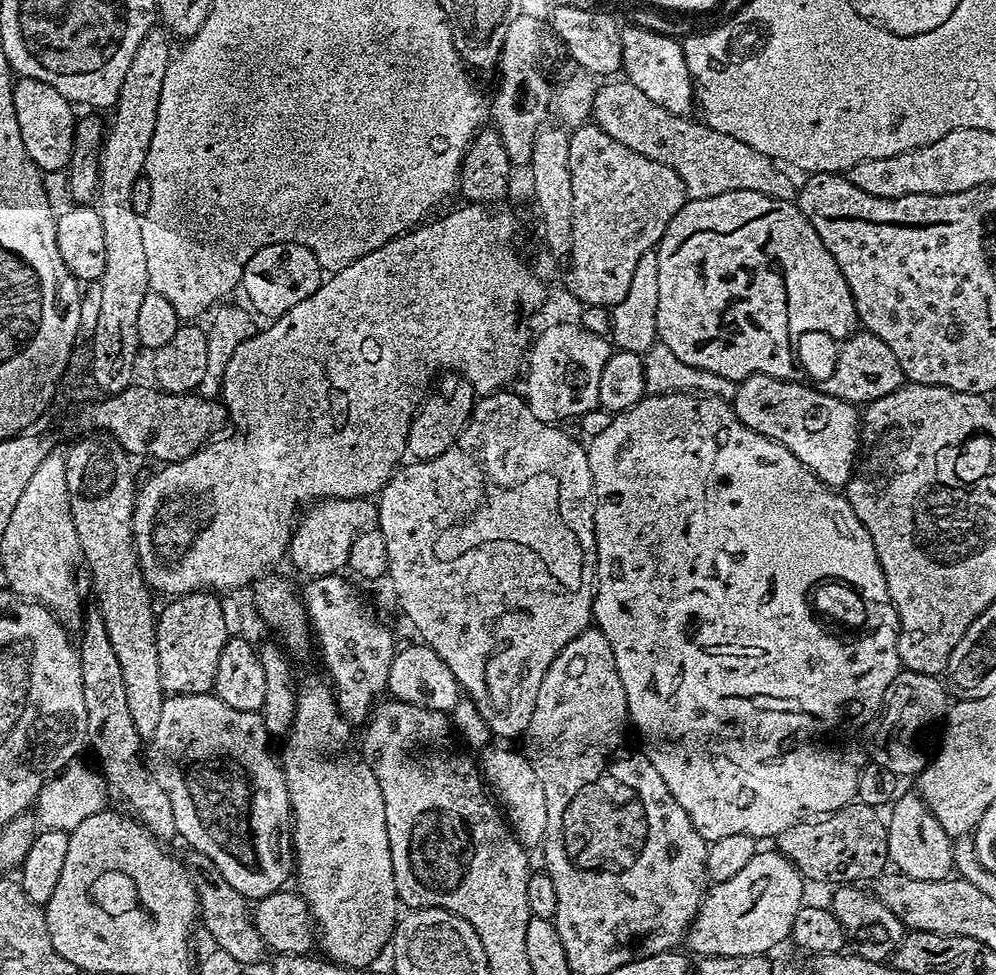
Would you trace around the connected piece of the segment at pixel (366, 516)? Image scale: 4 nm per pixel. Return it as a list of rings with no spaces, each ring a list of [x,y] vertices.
[[[332,498],[327,502],[317,503],[297,519],[292,542],[286,553],[287,559],[289,561],[292,559],[293,566],[304,575],[304,578],[343,573],[348,567],[350,546],[354,546],[354,538],[358,538],[360,532],[373,531],[379,519],[380,509],[377,501],[372,498],[354,500]]]

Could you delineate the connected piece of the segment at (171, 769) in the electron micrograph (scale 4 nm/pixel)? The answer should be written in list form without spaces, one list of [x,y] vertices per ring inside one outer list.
[[[206,692],[169,695],[164,699],[158,726],[150,739],[150,764],[174,806],[176,836],[184,839],[191,851],[206,854],[206,858],[218,866],[222,878],[249,902],[281,891],[285,887],[284,879],[290,876],[289,869],[287,872],[280,861],[280,835],[283,832],[285,835],[292,807],[284,769],[281,761],[268,753],[268,743],[270,737],[260,712],[234,710],[234,706],[226,706],[222,698]]]

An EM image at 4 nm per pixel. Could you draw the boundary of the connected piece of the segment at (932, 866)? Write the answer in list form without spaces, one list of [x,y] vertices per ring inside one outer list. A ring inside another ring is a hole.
[[[919,794],[912,796],[897,795],[891,805],[886,823],[888,825],[888,859],[891,867],[901,876],[909,876],[922,882],[947,880],[953,875],[952,845],[953,837],[942,830],[938,818],[928,808]]]

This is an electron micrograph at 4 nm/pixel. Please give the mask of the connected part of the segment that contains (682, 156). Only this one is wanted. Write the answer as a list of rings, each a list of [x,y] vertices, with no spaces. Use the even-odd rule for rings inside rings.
[[[626,78],[599,85],[594,123],[606,130],[614,142],[622,142],[622,146],[630,146],[630,150],[637,154],[673,168],[678,178],[682,178],[688,200],[714,198],[734,190],[754,190],[779,200],[797,199],[797,181],[792,181],[784,173],[787,171],[772,157],[758,154],[754,146],[746,146],[746,142],[738,142],[738,138],[730,138],[730,134],[722,134],[699,119],[674,115],[658,106],[658,102],[650,102],[650,98],[646,98],[646,94]]]

